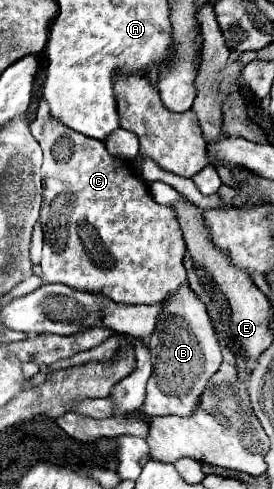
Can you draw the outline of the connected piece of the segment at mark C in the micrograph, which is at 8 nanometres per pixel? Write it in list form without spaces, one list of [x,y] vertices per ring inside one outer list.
[[[52,115],[44,123],[40,147],[44,151],[44,201],[40,209],[40,223],[44,229],[44,251],[40,265],[44,283],[64,283],[80,291],[100,291],[112,301],[128,305],[152,305],[164,301],[186,283],[186,269],[182,265],[186,243],[176,221],[176,213],[172,207],[158,205],[152,199],[146,181],[138,177],[132,163],[112,157],[104,143],[80,135]]]

